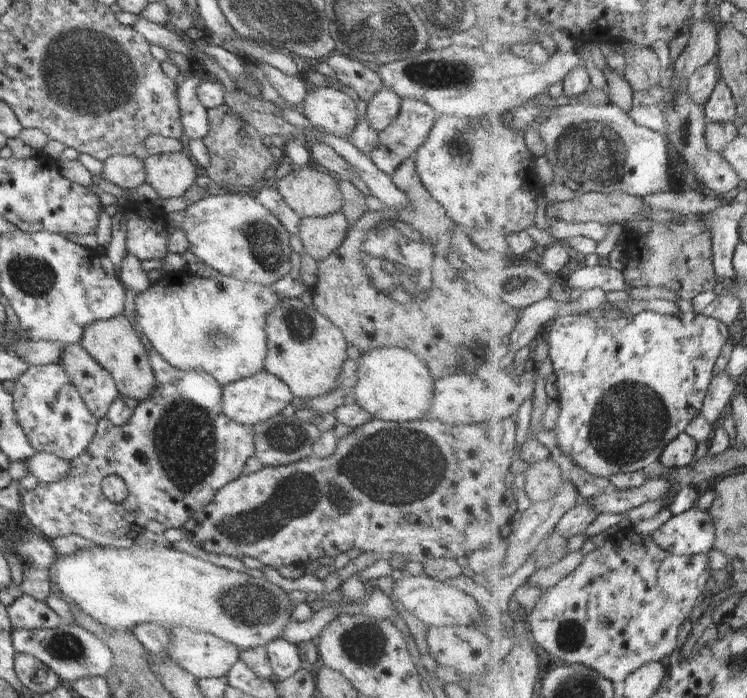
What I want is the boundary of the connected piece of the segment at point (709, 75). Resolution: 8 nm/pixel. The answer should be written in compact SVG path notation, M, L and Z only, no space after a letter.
M717 61L708 64L702 70L698 70L692 78L686 80L686 94L693 102L708 105L710 98L718 88L718 82L722 82L720 65Z

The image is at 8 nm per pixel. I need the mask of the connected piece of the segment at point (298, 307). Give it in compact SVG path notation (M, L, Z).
M297 298L281 299L267 315L266 344L263 370L282 380L293 397L301 399L317 398L333 392L342 364L348 359L349 346L340 328Z

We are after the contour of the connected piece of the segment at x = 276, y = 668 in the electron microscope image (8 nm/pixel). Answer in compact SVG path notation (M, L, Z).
M275 639L273 642L268 642L264 648L277 680L286 680L301 670L302 653L298 646L284 639Z

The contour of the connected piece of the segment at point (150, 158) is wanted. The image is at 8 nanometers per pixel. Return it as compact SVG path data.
M187 151L162 155L148 155L142 160L146 172L146 184L158 194L158 198L182 197L202 173Z

